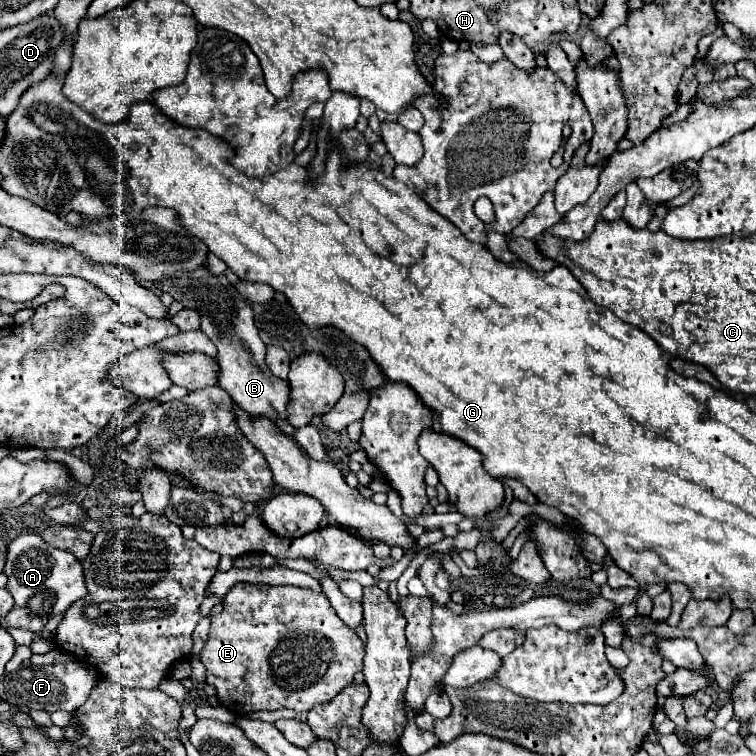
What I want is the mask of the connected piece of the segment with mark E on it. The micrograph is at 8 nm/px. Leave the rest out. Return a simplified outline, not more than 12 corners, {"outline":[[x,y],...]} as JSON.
{"outline":[[237,583],[201,649],[237,717],[303,717],[363,669],[323,593]]}

